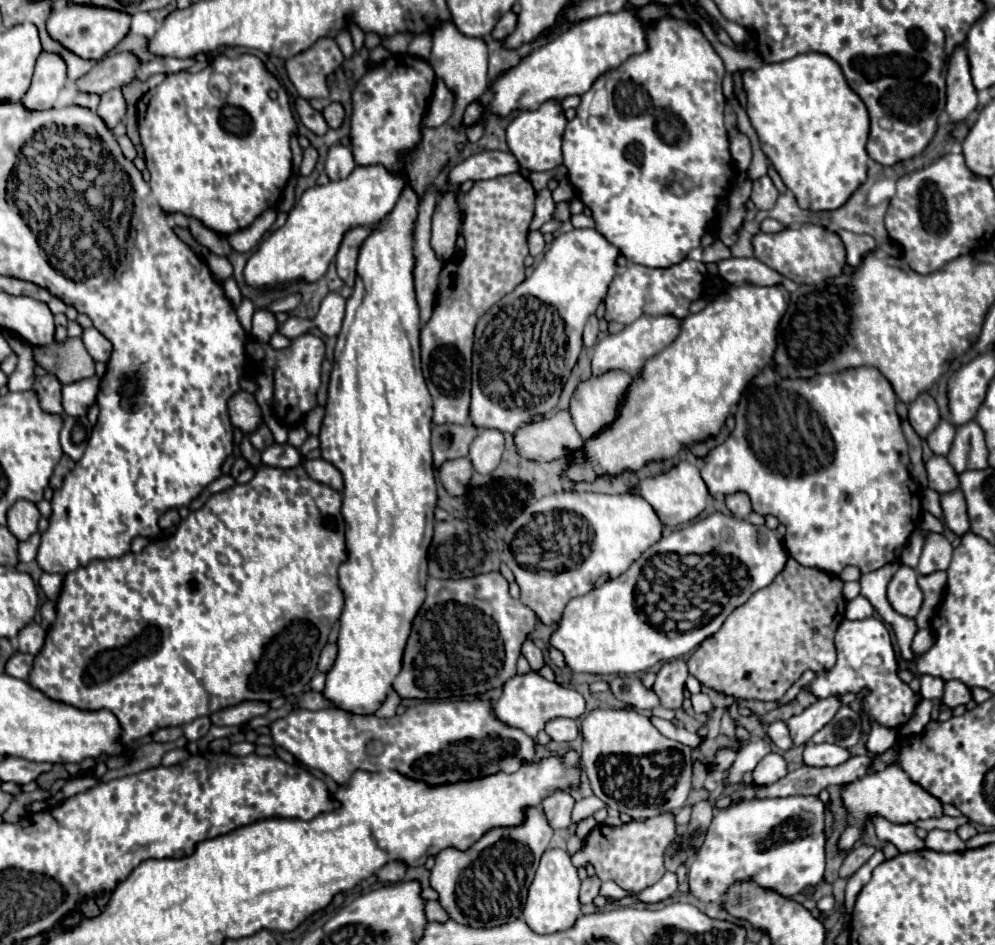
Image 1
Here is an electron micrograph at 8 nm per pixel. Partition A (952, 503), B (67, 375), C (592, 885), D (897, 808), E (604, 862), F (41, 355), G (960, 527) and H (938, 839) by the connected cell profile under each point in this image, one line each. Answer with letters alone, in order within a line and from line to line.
A G
B F
C
D
E
H

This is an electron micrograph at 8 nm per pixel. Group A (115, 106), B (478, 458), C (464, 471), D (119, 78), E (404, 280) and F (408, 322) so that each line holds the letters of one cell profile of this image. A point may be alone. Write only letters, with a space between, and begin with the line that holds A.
A
B
C
D
E F

